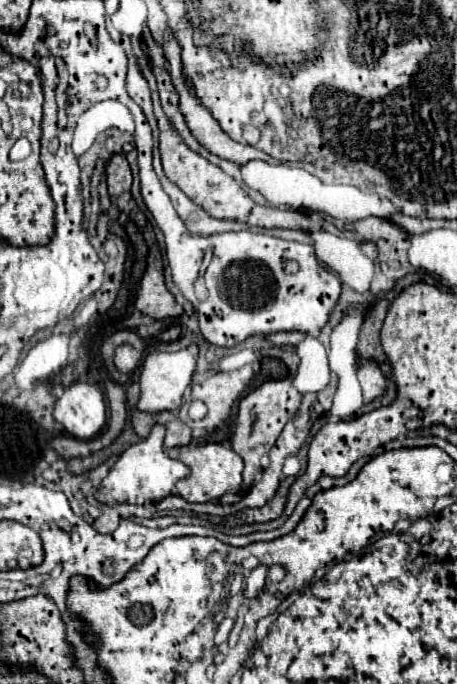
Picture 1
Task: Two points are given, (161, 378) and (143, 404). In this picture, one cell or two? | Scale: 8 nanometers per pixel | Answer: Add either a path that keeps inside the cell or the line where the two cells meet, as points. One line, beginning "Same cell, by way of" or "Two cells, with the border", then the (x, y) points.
Same cell, by way of (148, 390)

